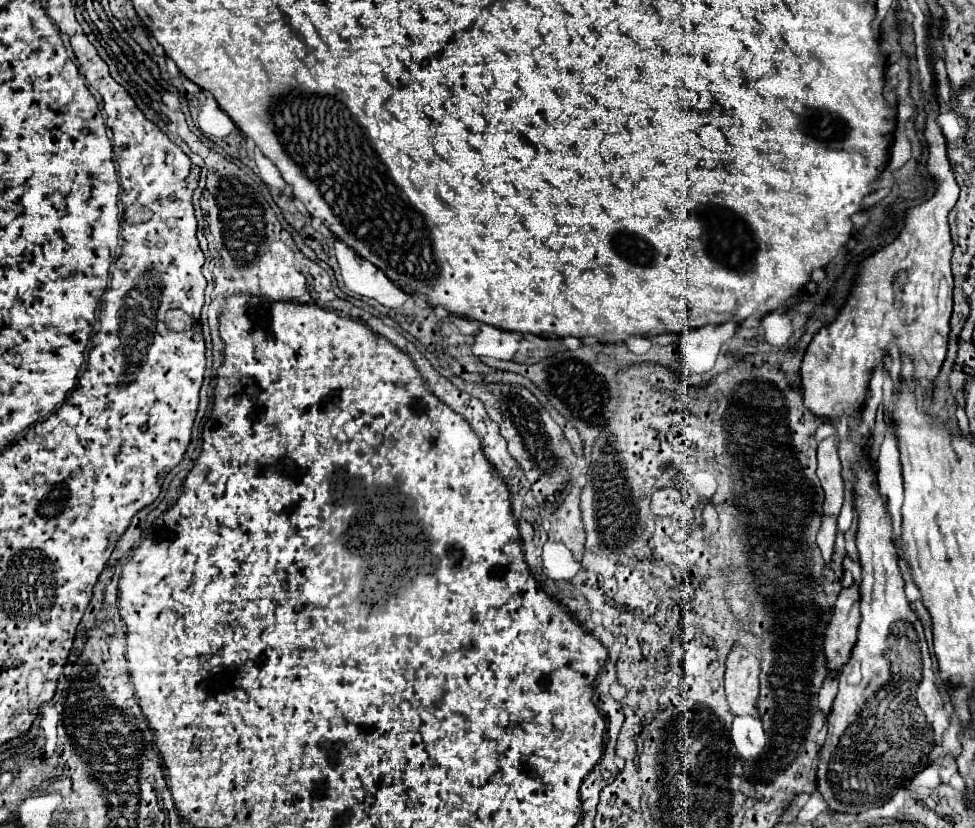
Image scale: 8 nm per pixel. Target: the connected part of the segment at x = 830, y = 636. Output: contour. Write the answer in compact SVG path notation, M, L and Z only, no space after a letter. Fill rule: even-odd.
M851 584L841 590L835 602L835 612L825 630L823 652L827 654L829 670L839 672L847 662L857 640L859 620L859 584Z

